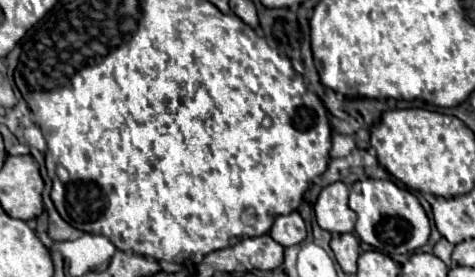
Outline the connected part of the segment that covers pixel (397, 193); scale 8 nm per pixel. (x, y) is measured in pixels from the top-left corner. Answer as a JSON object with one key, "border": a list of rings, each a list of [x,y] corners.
{"border":[[[391,180],[355,182],[349,194],[349,208],[357,214],[355,230],[361,240],[383,254],[411,254],[421,248],[431,232],[431,222],[419,200],[405,188],[395,186]]]}

